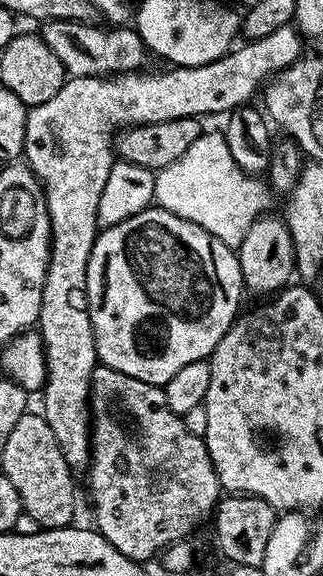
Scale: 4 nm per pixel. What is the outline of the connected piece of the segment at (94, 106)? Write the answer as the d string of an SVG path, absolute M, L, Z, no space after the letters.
M292 24L279 27L279 31L271 31L271 35L263 35L263 39L248 40L244 44L238 44L224 57L199 67L169 67L166 68L166 73L126 71L108 77L69 77L53 98L47 99L47 103L32 106L26 115L23 161L37 176L42 189L45 190L45 202L49 208L49 222L53 232L47 279L43 283L43 303L36 324L45 350L43 416L51 431L55 431L55 439L59 443L59 451L63 451L63 459L67 459L70 469L74 471L84 470L93 452L89 388L93 372L96 371L99 362L95 335L89 318L87 259L91 255L93 240L97 238L99 232L97 224L99 195L103 195L103 186L107 183L107 175L111 175L111 167L115 160L115 134L134 125L163 123L180 117L201 119L204 118L204 113L228 115L235 109L248 106L252 102L249 100L256 93L258 96L259 90L266 82L276 77L287 66L294 65L303 56L301 50L303 38Z

